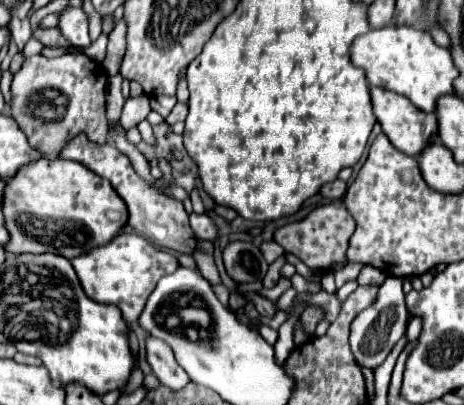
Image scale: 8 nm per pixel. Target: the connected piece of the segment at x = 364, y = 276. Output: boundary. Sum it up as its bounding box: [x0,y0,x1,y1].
[358,266,386,286]

